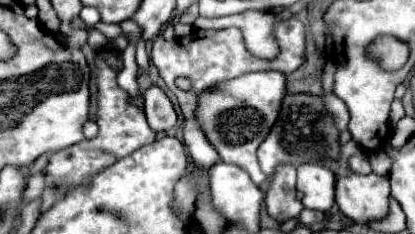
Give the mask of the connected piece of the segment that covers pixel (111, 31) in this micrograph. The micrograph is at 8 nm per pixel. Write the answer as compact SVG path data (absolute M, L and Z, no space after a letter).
M98 23L98 25L94 25L94 29L102 31L102 33L106 35L108 41L114 41L114 39L122 37L122 29L120 29L120 25L104 25L104 23Z

